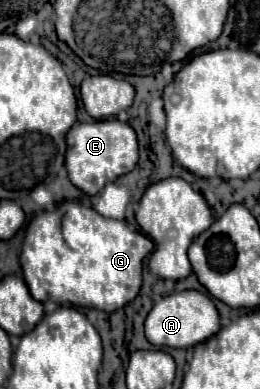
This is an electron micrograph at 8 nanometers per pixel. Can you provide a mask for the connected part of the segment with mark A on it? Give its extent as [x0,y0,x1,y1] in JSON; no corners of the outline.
[145,290,219,348]

